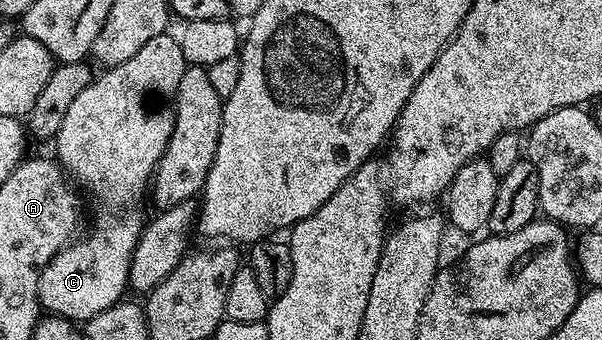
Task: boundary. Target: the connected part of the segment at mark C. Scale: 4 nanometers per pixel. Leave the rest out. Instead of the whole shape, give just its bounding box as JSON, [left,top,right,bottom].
[37,34,186,322]

